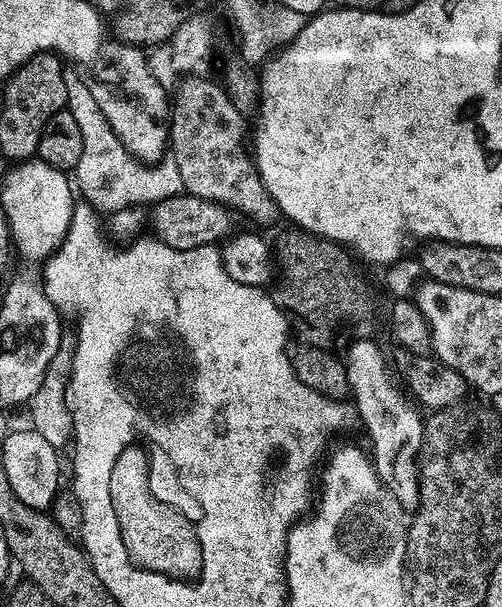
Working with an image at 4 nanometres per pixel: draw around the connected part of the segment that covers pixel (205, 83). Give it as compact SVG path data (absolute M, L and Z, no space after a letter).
M190 75L187 81L179 80L176 92L172 97L172 108L169 110L169 152L173 153L176 164L180 167L180 176L184 190L191 197L215 201L218 205L225 205L235 214L243 213L254 221L270 221L276 217L276 206L268 191L264 187L258 167L254 163L248 145L247 118L230 102L225 88L206 77Z

